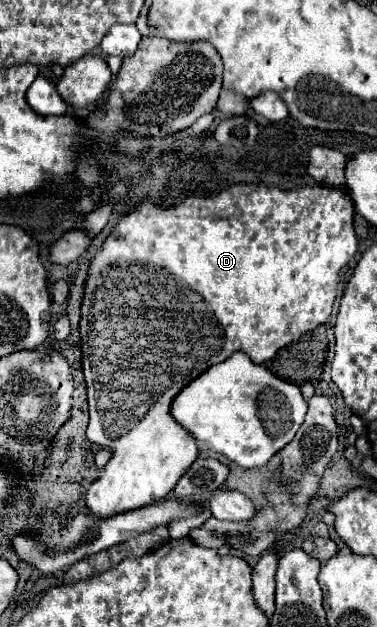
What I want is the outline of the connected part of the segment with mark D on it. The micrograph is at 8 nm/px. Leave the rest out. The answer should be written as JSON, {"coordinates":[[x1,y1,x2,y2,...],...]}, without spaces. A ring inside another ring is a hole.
{"coordinates":[[214,173,214,177,210,177,210,179,206,181,206,191,200,191,200,179,196,181,196,177,194,177,194,179,188,179,188,177,186,177,186,181,184,181,184,177,182,177,182,183,178,185,176,191,170,193,170,197,166,197,166,199,152,199,152,197,148,197,148,199,138,201,132,211,128,211,124,217,118,219,118,223,114,225,114,229,110,231,110,235,106,237,106,241,102,243,102,247,100,247,100,249,96,251,96,255,90,259,88,277,86,277,84,295,82,295,82,309,80,309,80,351,82,351,82,371,84,371,86,391,88,391,88,413,90,413,90,423,88,423,88,429,86,429,86,437,88,437,90,443,100,445,100,447,112,451,112,459,110,459,110,461,106,463,106,467,102,469,102,477,90,487,90,491,88,491,88,495,86,495,86,503,88,503,90,513,94,513,94,515,98,515,98,517,110,517,110,515,116,515,116,513,124,513,124,511,132,511,132,509,144,507,144,505,148,505,148,503,152,503,152,501,164,499,164,497,174,489,174,485,176,485,178,479,184,475,184,471,190,467,190,463,196,461,196,457,198,457,198,447,196,447,194,437,192,437,184,427,180,427,180,423,176,423,176,421,172,419,172,415,170,415,172,399,174,399,192,379,196,379,198,375,202,375,208,367,226,361,234,351,242,351,242,353,246,353,246,355,252,359,252,363,262,365,262,363,266,363,268,359,272,359,272,357,278,353,278,349,290,345,292,341,298,341,306,331,312,331,312,329,316,329,318,325,326,323,328,317,330,317,330,313,332,313,336,293,338,293,338,275,340,275,342,267,348,265,348,261,350,261,350,259,356,255,356,251,358,251,358,239,356,239,354,227,352,227,354,203,352,203,352,199,350,199,350,195,346,193,346,189,332,189,332,187,316,185,316,187,300,187,300,189,294,189,294,191,284,191,284,189,278,189,278,187,268,187,268,185,264,185,264,183,222,183,222,181,234,181,234,179,228,179,228,175,224,175,224,173,220,173,220,175]]}

